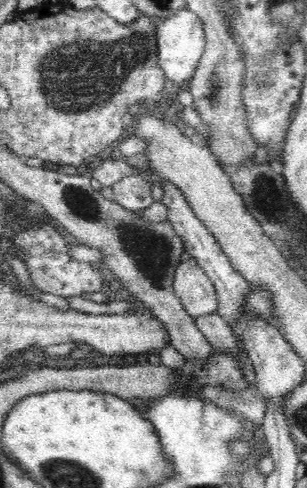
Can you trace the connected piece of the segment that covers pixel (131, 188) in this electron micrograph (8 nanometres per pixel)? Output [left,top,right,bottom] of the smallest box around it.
[112,175,154,212]

